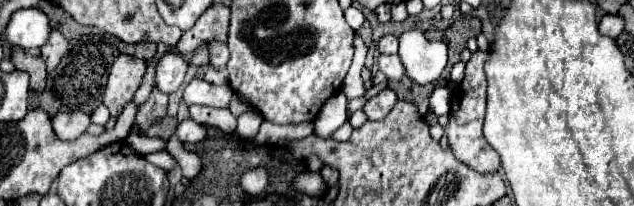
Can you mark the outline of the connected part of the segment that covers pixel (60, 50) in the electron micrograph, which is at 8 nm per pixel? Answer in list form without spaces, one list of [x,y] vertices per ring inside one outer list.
[[[56,29],[50,31],[50,41],[42,47],[42,59],[46,63],[48,71],[54,71],[54,67],[60,63],[60,59],[66,55],[68,51],[68,41],[64,39],[64,35]]]

